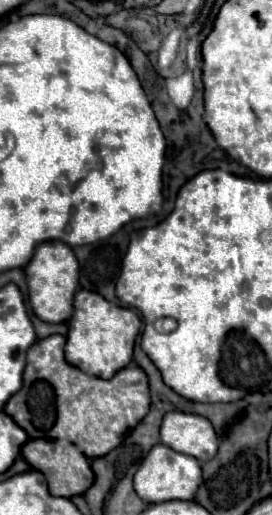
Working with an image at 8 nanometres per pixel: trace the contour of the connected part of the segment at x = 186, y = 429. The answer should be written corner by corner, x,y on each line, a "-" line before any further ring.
168,412
160,428
162,444
180,452
194,456
200,462
212,460
218,452
218,436
204,416

